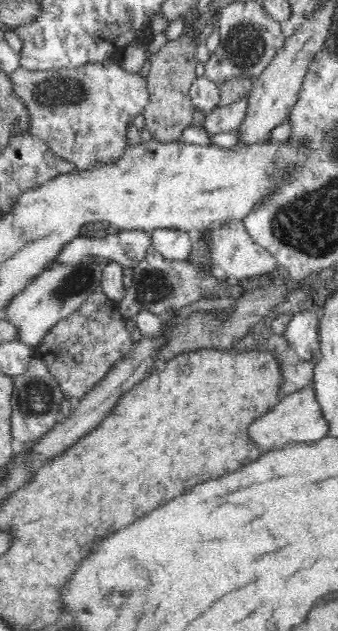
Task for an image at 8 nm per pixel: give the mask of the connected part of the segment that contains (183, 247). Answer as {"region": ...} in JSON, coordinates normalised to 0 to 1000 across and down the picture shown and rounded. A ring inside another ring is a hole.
{"region":[[[459,363],[447,385],[459,398],[503,412],[550,412],[568,398],[556,368],[524,363]]]}

